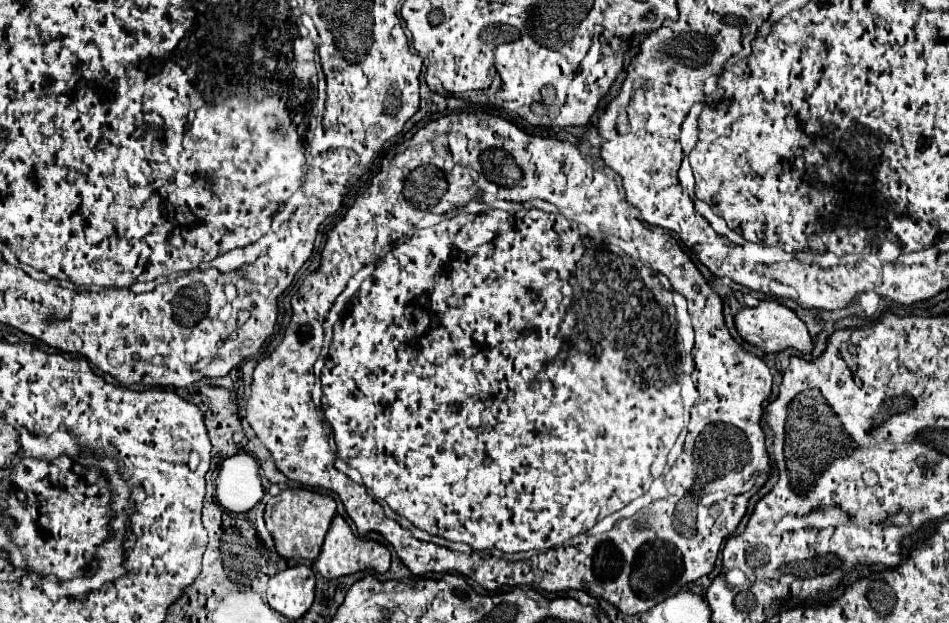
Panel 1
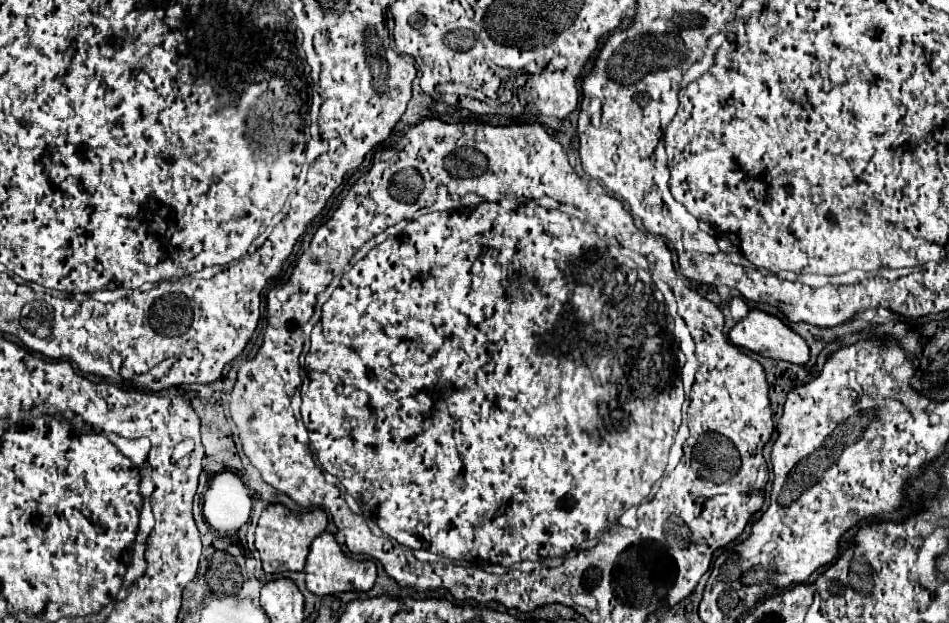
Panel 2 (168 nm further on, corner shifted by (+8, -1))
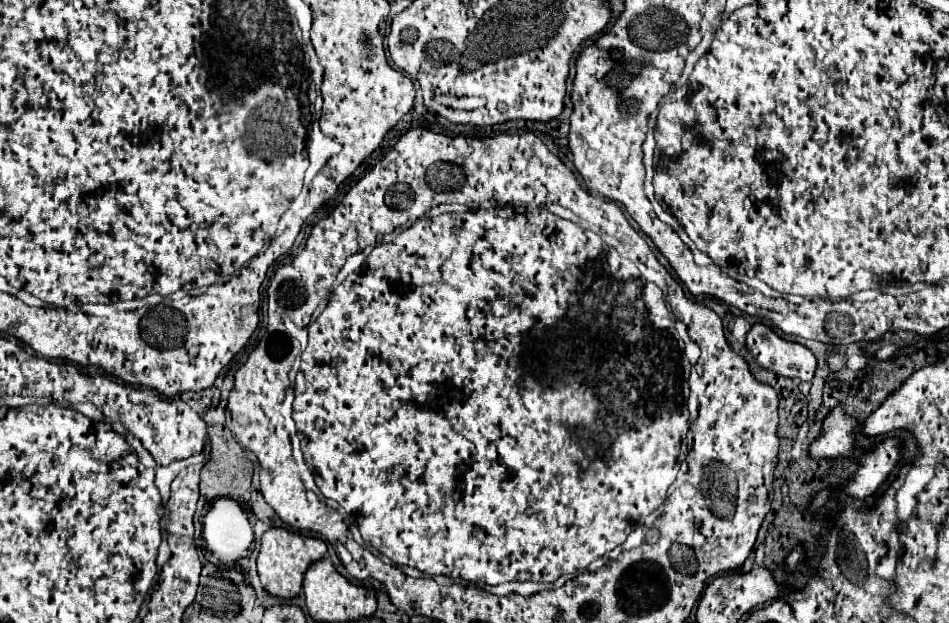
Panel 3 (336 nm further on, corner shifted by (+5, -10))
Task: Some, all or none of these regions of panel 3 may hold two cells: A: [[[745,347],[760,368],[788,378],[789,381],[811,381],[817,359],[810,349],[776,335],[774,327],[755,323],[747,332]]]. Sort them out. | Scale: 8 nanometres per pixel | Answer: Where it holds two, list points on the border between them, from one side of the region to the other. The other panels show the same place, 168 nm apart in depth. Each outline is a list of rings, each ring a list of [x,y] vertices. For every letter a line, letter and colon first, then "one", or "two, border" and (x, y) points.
A: one

